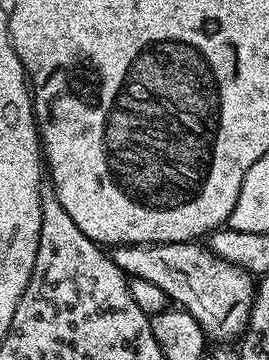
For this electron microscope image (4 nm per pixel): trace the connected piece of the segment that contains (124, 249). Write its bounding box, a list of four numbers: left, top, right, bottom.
[109,243,253,341]

